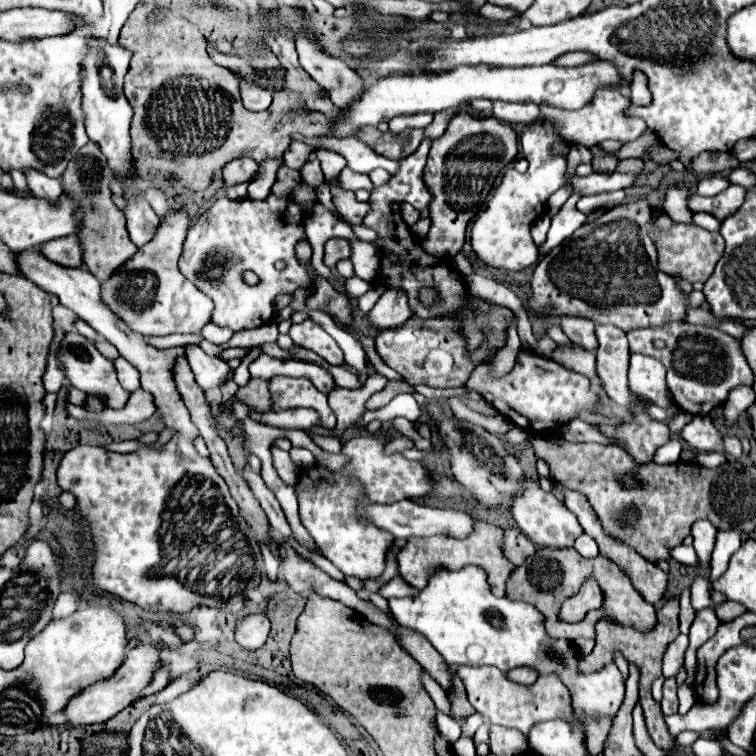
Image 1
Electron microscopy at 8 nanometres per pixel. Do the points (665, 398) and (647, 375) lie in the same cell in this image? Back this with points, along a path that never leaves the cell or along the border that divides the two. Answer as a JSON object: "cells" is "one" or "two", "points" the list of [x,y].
{"cells":"one","points":[[653,383]]}

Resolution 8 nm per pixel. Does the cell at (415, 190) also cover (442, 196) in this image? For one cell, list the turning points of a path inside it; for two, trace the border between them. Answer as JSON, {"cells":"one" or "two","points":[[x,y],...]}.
{"cells":"two","points":[[428,206],[432,196],[431,193],[428,191],[425,181],[423,180],[423,170],[425,169],[427,163],[427,154],[429,153],[431,139]]}

